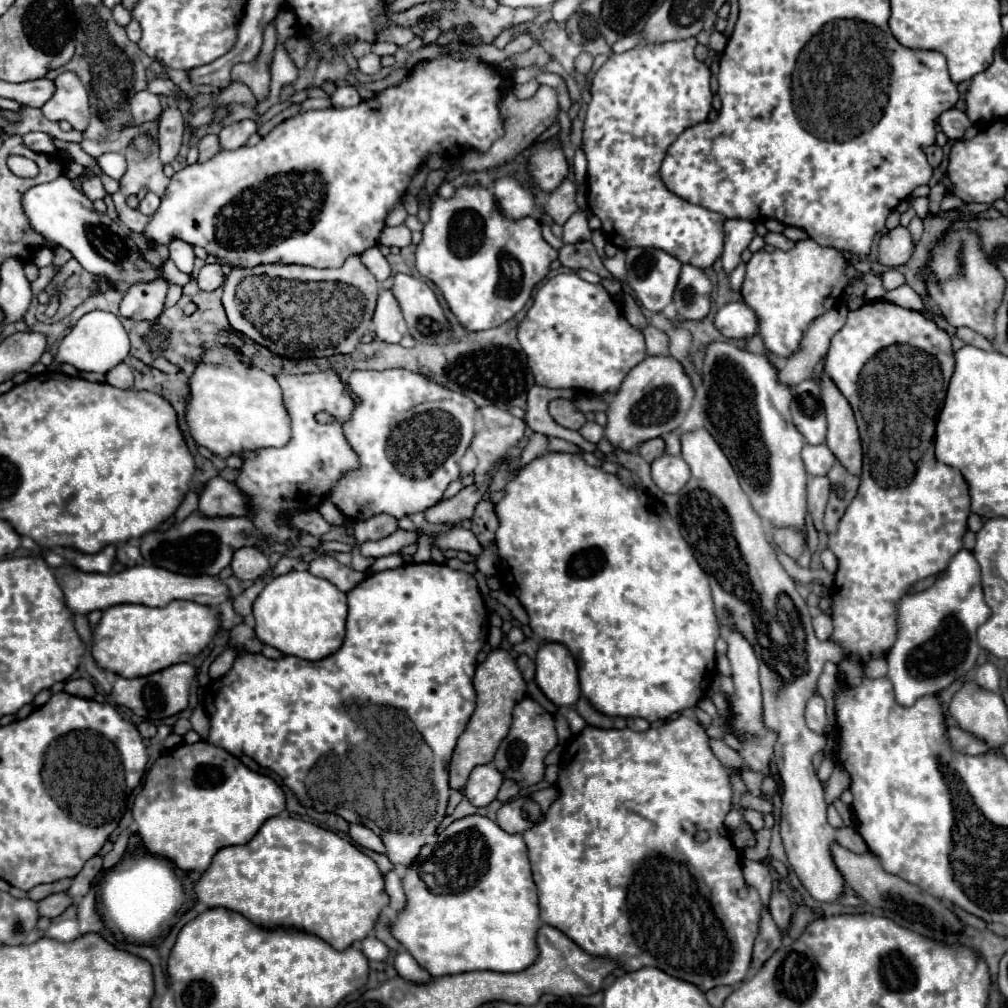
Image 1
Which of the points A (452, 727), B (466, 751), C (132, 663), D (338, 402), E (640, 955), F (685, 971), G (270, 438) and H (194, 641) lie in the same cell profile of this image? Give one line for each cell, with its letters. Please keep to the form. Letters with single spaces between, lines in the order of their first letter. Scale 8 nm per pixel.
A
B
C H
D
E F
G

